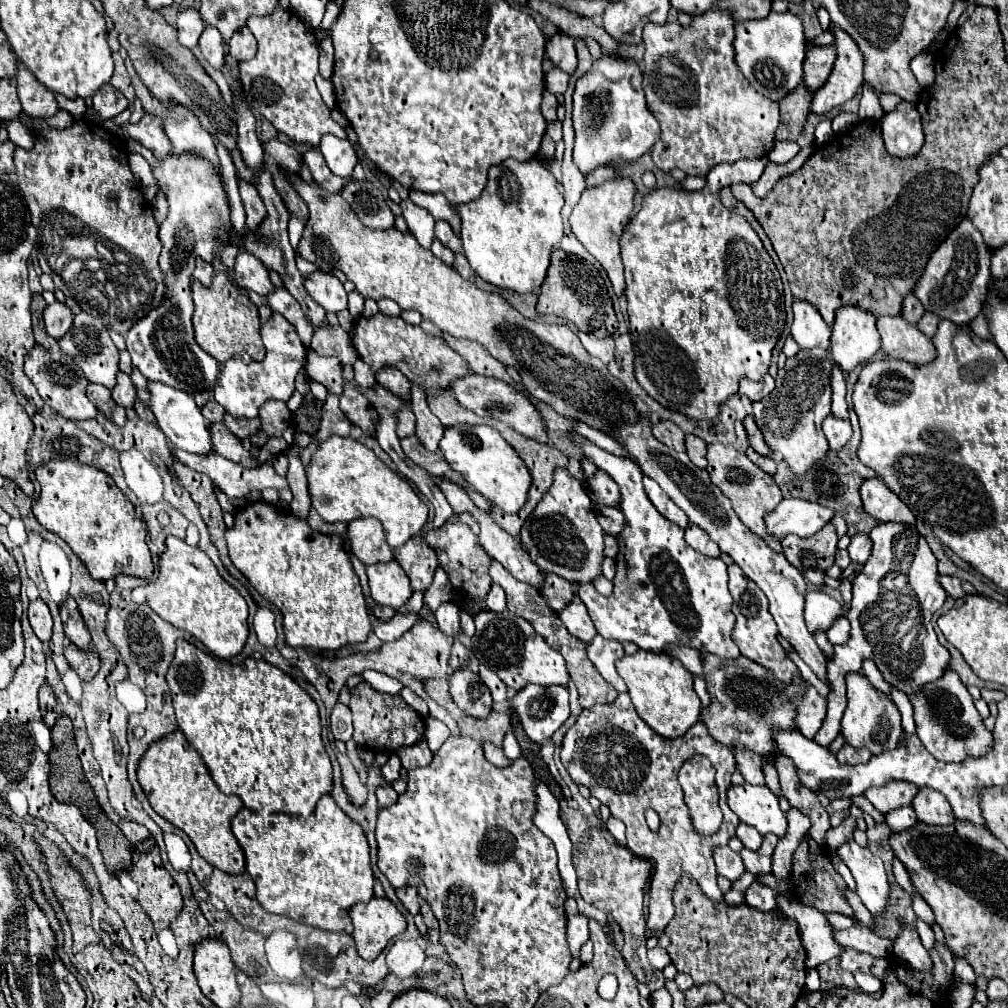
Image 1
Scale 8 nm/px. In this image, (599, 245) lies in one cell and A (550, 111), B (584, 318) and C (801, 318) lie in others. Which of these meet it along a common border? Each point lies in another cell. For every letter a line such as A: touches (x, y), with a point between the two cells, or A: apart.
A: apart
B: touches (596, 260)
C: apart

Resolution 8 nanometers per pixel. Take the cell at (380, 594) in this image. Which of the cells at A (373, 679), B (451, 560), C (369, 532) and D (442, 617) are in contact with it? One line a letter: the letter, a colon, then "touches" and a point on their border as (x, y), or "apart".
A: apart
B: apart
C: touches (379, 561)
D: apart

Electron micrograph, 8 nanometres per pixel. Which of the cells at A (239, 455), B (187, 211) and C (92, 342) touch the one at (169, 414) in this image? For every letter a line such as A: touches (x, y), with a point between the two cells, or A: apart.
A: touches (209, 439)
B: touches (171, 387)
C: apart

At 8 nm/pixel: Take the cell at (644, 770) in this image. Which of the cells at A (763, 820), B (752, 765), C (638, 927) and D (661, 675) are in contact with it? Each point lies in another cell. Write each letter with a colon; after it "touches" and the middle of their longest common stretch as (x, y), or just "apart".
A: touches (729, 807)
B: touches (735, 760)
C: touches (644, 859)
D: touches (651, 727)

